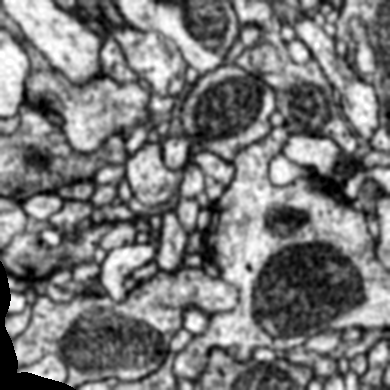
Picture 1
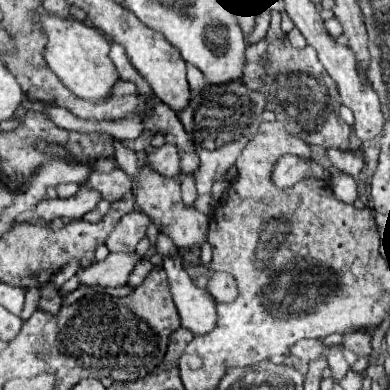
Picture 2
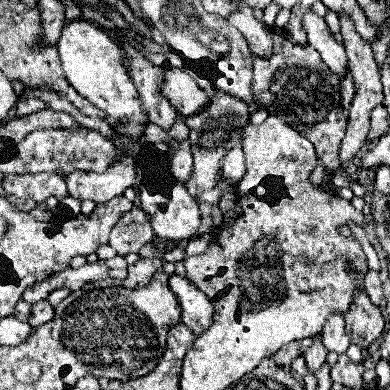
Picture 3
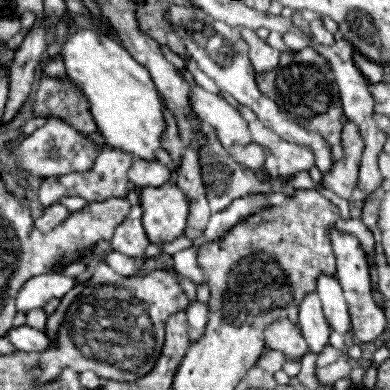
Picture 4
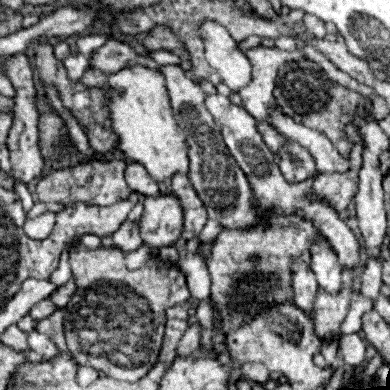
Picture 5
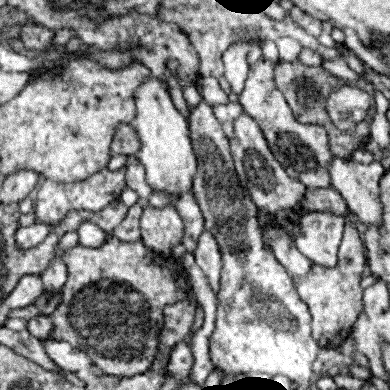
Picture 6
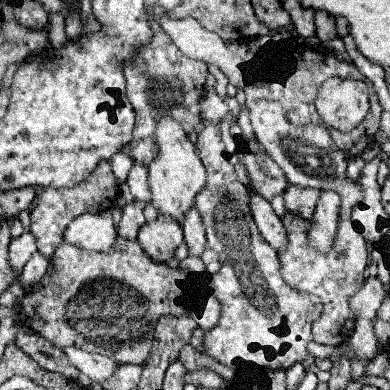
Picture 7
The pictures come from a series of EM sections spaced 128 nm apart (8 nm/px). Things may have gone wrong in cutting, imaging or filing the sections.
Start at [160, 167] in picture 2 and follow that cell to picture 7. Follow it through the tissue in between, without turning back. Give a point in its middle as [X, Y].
[137, 179]

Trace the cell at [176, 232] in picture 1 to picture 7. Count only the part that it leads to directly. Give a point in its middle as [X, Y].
[173, 386]

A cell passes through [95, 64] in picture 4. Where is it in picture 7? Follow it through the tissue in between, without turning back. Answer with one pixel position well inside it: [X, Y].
[176, 177]

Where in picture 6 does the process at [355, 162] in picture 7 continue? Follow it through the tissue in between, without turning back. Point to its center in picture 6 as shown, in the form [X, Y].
[321, 232]

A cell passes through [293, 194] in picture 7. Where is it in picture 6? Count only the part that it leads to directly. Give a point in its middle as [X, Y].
[316, 200]

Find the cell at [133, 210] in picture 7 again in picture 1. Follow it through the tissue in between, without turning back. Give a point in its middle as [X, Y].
[124, 234]

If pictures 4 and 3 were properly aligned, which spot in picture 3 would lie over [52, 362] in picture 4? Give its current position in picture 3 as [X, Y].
[52, 362]

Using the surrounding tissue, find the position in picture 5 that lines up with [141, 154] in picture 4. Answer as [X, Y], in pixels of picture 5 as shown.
[141, 154]

